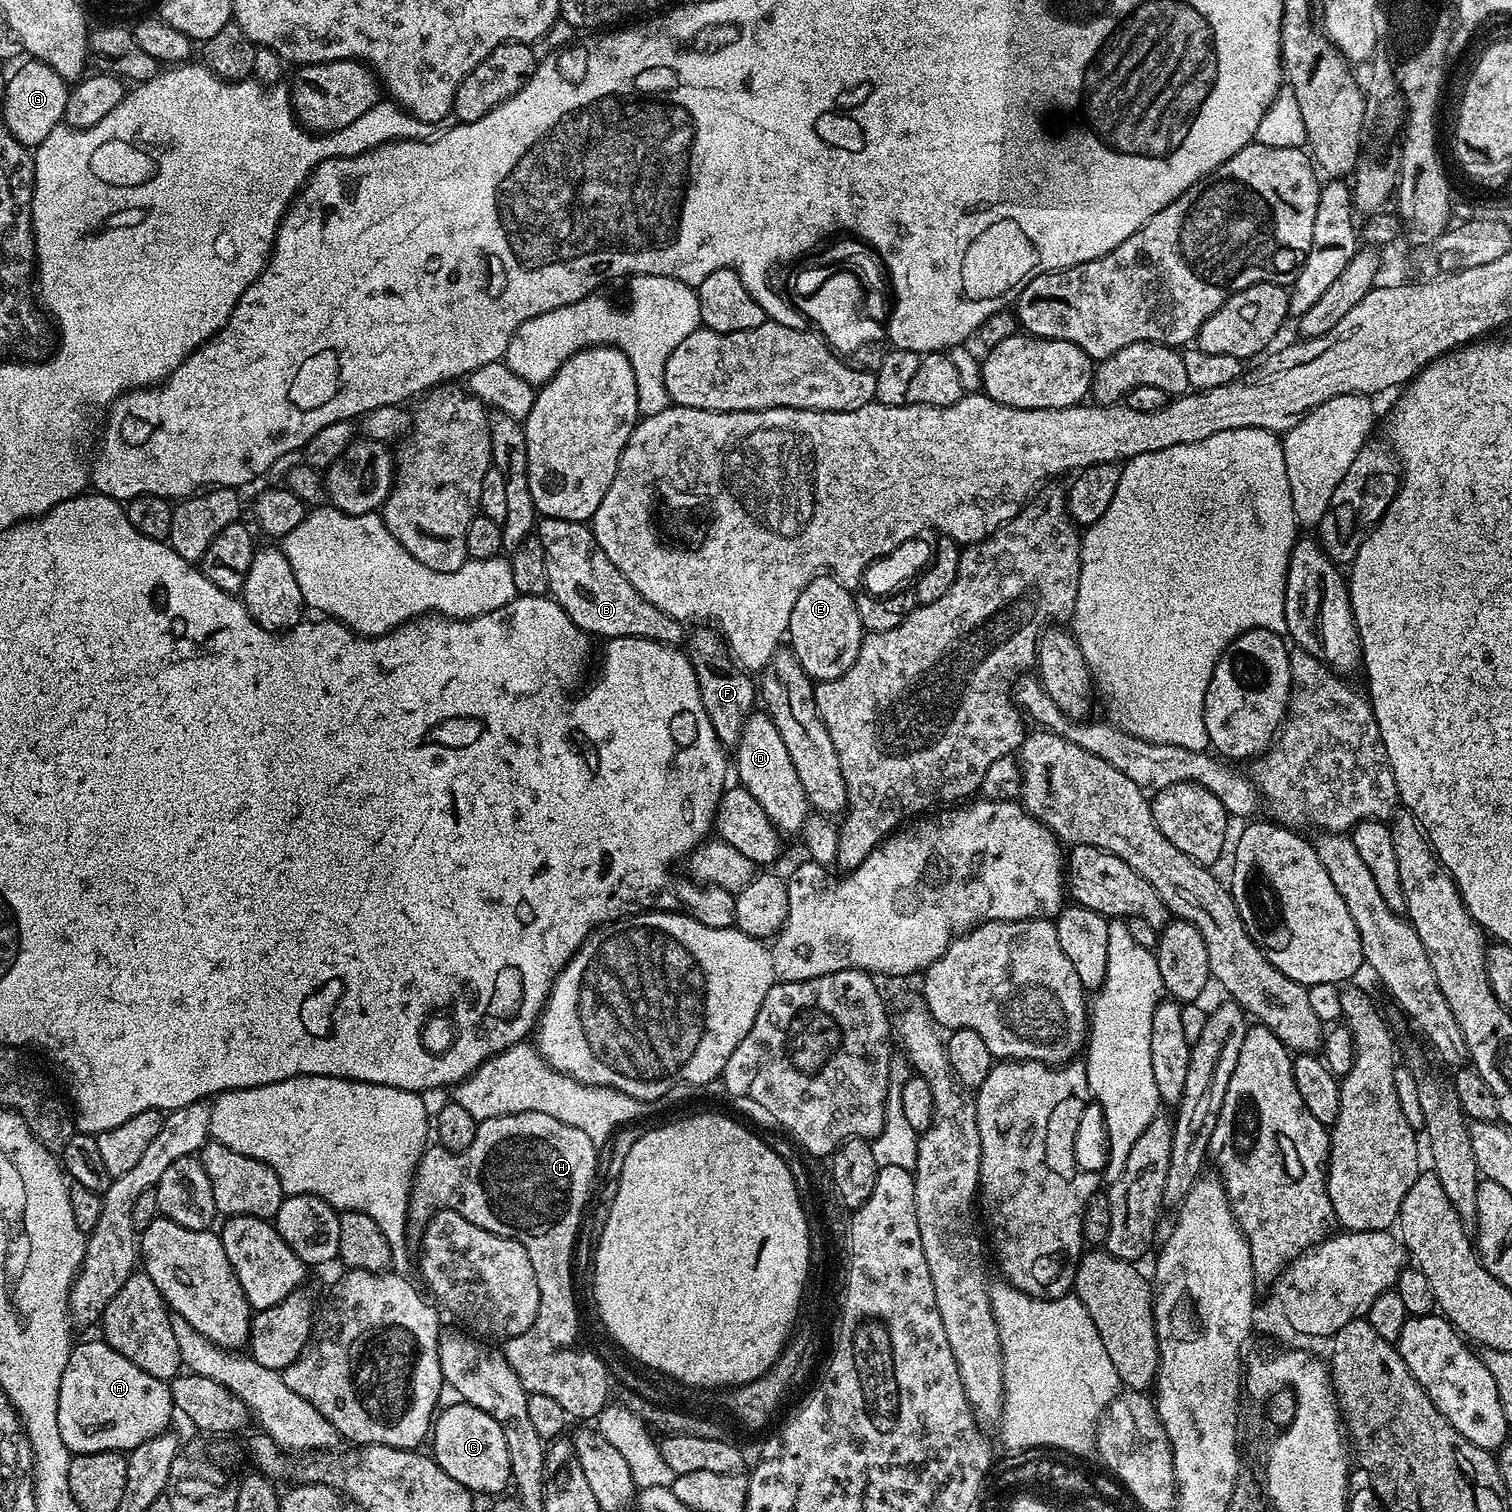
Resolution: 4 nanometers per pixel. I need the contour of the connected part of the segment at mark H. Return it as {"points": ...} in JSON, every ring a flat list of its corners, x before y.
{"points":[[514,1113,479,1121,474,1142,470,1142,464,1152,448,1152,439,1146,425,1148,408,1193,409,1229,422,1230,438,1211,438,1206,454,1206,454,1211,462,1214,466,1222,474,1222,482,1226,482,1230,497,1232,499,1236,517,1240,526,1246,526,1254,530,1254,534,1278,538,1282,538,1314,530,1330,503,1341,502,1351,529,1394,546,1394,554,1398,569,1417,576,1419,577,1416,580,1422,595,1421,610,1400,607,1366,592,1352,575,1352,563,1336,563,1332,576,1332,580,1328,576,1288,572,1285,576,1236,580,1233,580,1221,586,1215,597,1175,598,1147,582,1130,548,1114]]}

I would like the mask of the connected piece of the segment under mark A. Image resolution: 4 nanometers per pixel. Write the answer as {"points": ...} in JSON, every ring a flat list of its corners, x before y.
{"points":[[102,1338,73,1345,58,1398,58,1430,73,1455,132,1451,167,1431,172,1414,172,1396,165,1381,139,1370]]}

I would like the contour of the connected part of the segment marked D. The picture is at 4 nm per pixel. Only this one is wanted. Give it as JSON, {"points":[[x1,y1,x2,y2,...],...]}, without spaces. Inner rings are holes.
{"points":[[763,710,753,711,740,735,740,741,734,746,734,776,739,787,750,790,754,798,758,798,758,806,766,812,776,831,785,837,803,833,804,823,810,811,806,798,806,790,802,790,802,782,798,782,798,773,794,771,794,762,790,762,790,754,778,734,778,726]]}

